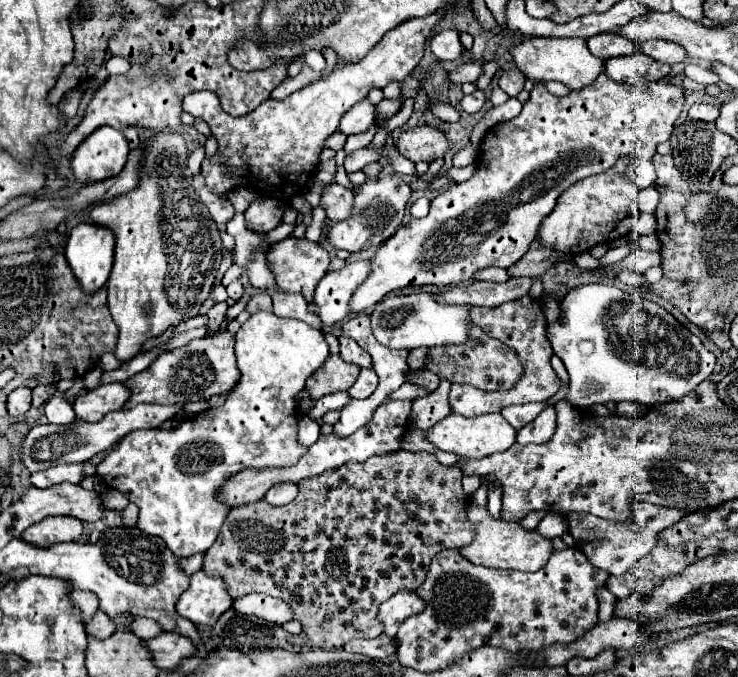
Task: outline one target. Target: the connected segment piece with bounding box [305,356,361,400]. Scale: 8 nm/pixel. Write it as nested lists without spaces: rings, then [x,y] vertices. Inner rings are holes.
[[[329,356],[329,360],[325,360],[325,364],[317,372],[313,372],[305,390],[309,392],[311,400],[349,390],[357,380],[359,370],[361,368],[357,364],[347,364],[339,356]]]

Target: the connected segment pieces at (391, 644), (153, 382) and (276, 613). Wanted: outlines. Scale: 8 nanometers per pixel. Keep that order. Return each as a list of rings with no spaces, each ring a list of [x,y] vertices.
[[[377,636],[373,640],[351,640],[343,648],[349,653],[365,654],[369,658],[383,660],[391,652],[395,652],[395,640],[385,640],[385,636]]]
[[[217,332],[213,336],[205,336],[201,340],[193,340],[183,348],[175,348],[169,352],[163,352],[147,370],[135,374],[133,378],[127,380],[127,384],[133,388],[133,394],[129,398],[129,404],[125,404],[125,408],[133,408],[137,404],[191,404],[191,402],[199,402],[209,400],[211,396],[219,396],[219,394],[227,394],[231,388],[237,386],[241,378],[241,372],[237,368],[235,362],[235,340],[229,332]]]
[[[269,594],[243,596],[241,600],[233,602],[233,608],[241,614],[253,614],[253,616],[259,616],[259,618],[275,622],[275,624],[285,624],[285,622],[293,620],[293,608],[287,602],[273,598]]]

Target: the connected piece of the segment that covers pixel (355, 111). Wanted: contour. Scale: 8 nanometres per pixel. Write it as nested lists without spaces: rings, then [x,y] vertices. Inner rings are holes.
[[[365,100],[361,104],[355,104],[343,118],[341,118],[341,126],[339,130],[345,136],[353,136],[353,134],[363,134],[367,132],[375,122],[375,106]]]

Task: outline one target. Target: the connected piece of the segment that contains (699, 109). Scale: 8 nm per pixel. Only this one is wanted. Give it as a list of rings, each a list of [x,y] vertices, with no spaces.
[[[693,104],[689,108],[691,120],[703,120],[703,122],[715,122],[719,118],[719,108],[713,104]]]

